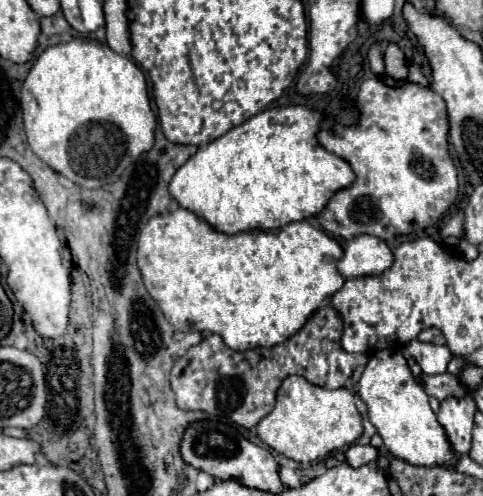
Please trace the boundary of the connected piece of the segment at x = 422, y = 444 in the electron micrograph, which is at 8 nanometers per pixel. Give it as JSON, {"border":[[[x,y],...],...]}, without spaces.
{"border":[[[378,351],[370,357],[362,379],[360,399],[368,407],[368,417],[384,439],[384,451],[396,459],[402,459],[418,467],[454,467],[456,453],[446,437],[444,427],[436,421],[434,411],[428,405],[428,395],[414,379],[408,363],[400,351]]]}

